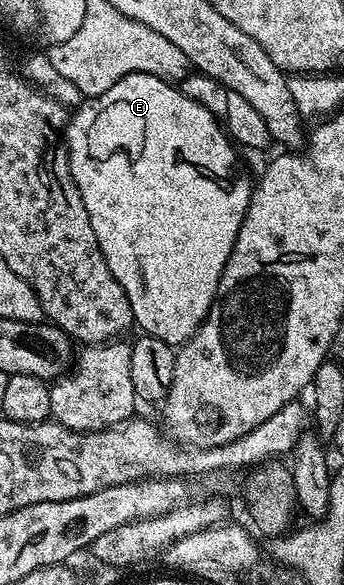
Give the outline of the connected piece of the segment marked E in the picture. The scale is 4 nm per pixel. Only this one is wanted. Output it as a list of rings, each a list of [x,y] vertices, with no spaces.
[[[136,73],[116,81],[112,89],[104,93],[87,98],[77,108],[78,111],[69,116],[64,128],[66,150],[70,153],[70,172],[80,189],[80,197],[84,197],[84,209],[88,209],[88,217],[92,221],[92,229],[96,233],[96,241],[100,245],[100,253],[104,261],[108,261],[108,269],[112,269],[112,277],[120,281],[120,289],[128,297],[128,305],[132,305],[134,322],[139,332],[160,337],[160,341],[171,345],[181,345],[188,342],[198,332],[199,325],[206,319],[208,309],[218,292],[220,277],[224,273],[224,265],[234,248],[236,237],[240,233],[240,225],[246,216],[250,204],[252,179],[242,172],[238,164],[239,152],[223,124],[205,107],[197,103],[190,95],[185,95],[173,83],[155,75]]]

